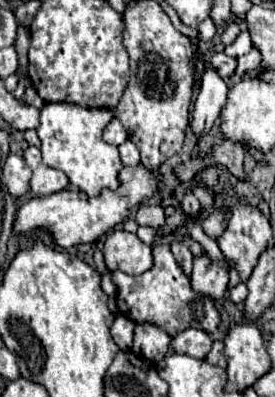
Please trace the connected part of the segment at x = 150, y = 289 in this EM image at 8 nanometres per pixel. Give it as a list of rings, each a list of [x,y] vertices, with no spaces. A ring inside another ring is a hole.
[[[168,241],[154,243],[154,267],[150,271],[138,277],[126,275],[122,271],[112,271],[112,281],[118,287],[118,311],[124,317],[136,323],[154,323],[170,337],[190,327],[212,333],[220,323],[220,315],[214,307],[214,301],[192,289],[190,279],[184,275],[174,255],[170,253]]]

